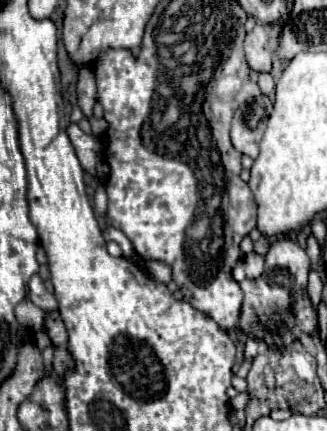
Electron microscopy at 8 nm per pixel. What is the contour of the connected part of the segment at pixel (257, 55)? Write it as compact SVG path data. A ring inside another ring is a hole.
M256 24L256 28L250 34L246 34L244 50L246 50L246 64L250 66L250 70L254 70L254 72L272 70L274 52L270 48L270 38L268 38L264 26Z

